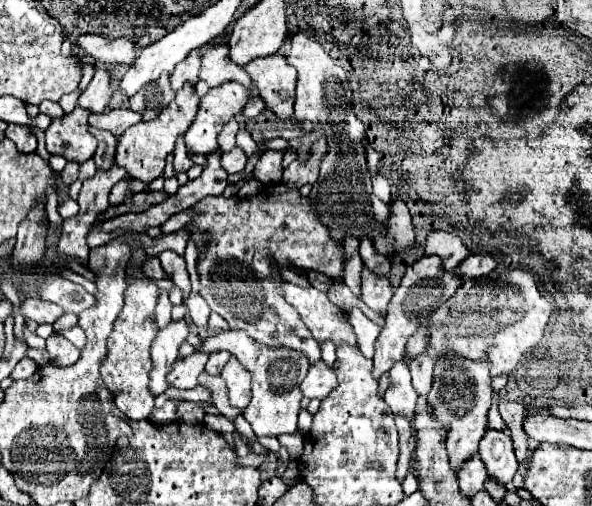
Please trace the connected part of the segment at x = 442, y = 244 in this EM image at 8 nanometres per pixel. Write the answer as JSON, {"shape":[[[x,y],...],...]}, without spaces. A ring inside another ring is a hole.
{"shape":[[[431,231],[427,235],[425,255],[439,255],[443,259],[443,267],[447,271],[455,269],[465,257],[471,255],[471,251],[463,245],[463,241],[447,231]]]}

